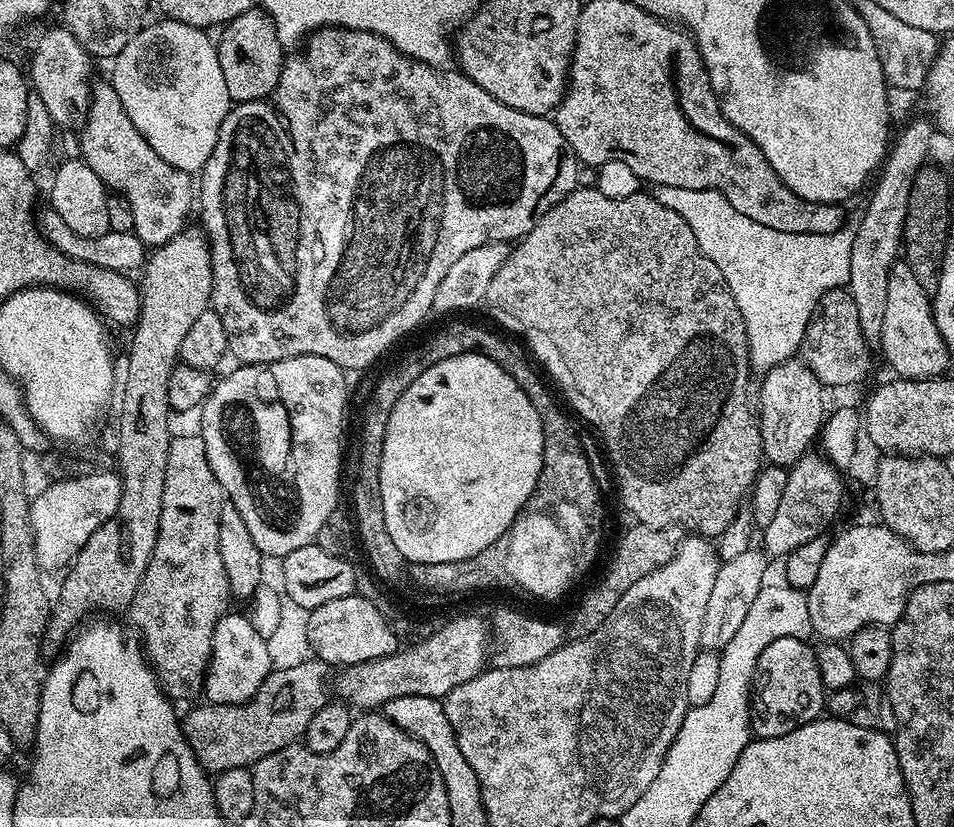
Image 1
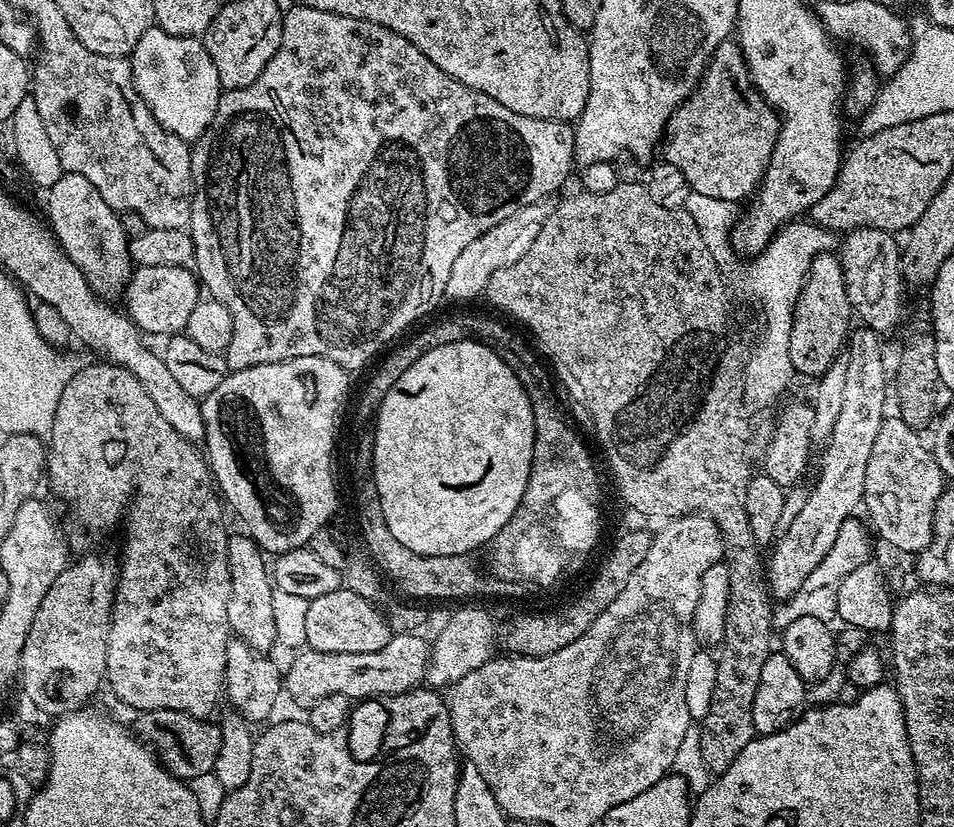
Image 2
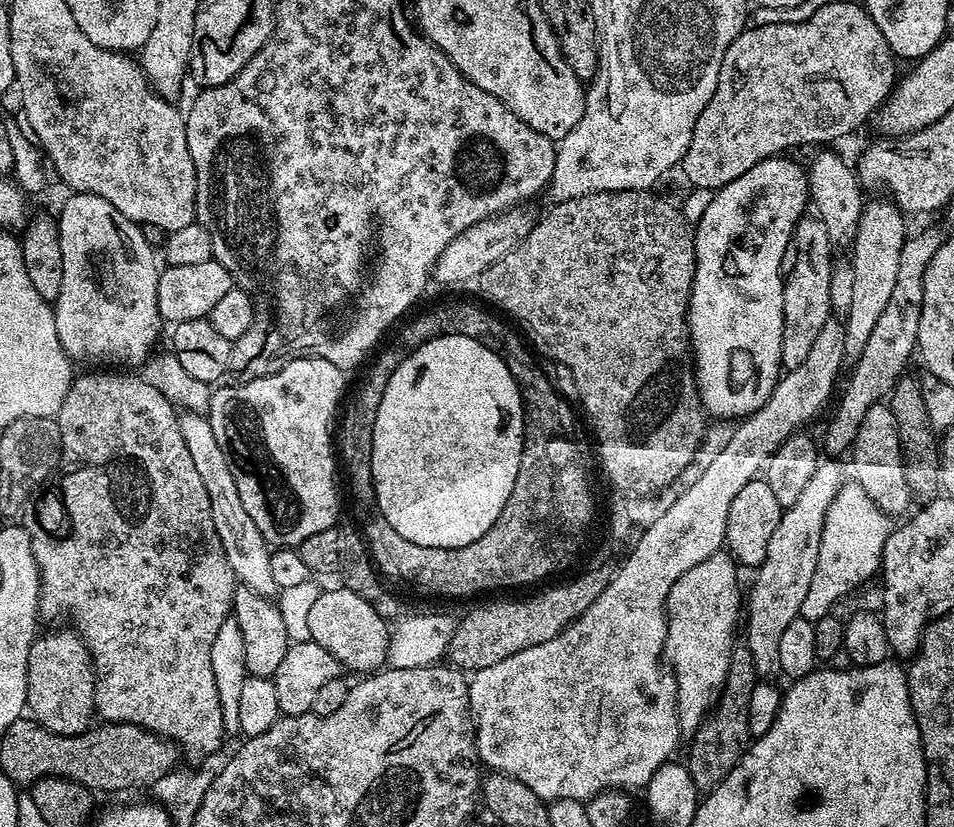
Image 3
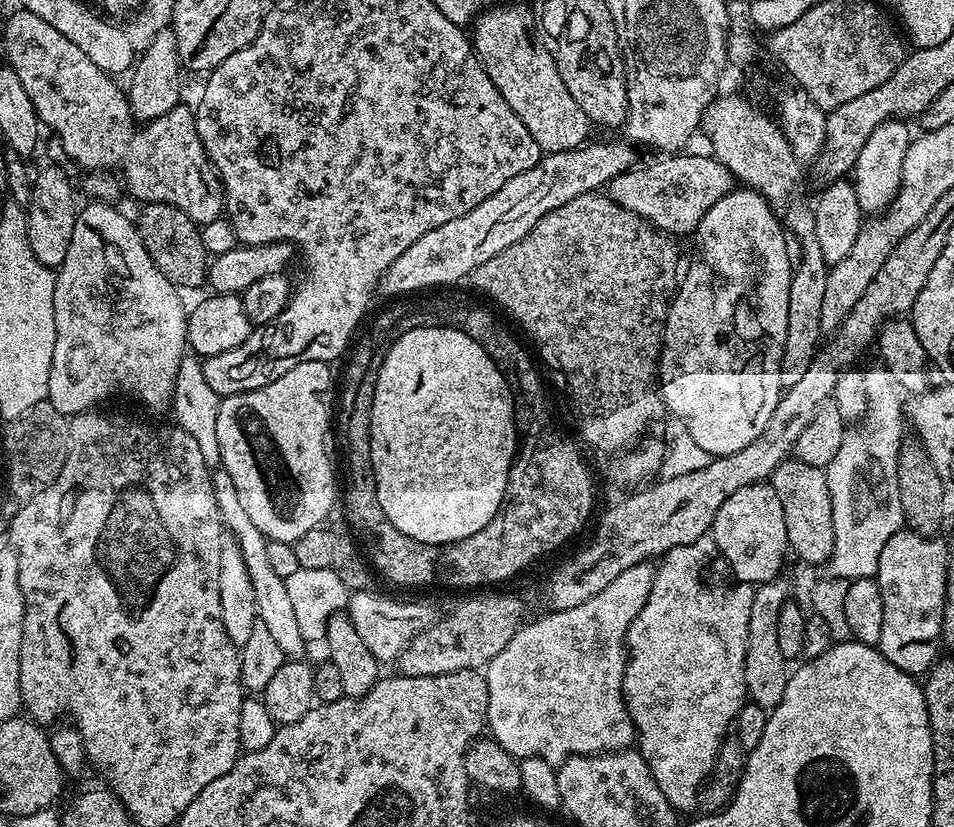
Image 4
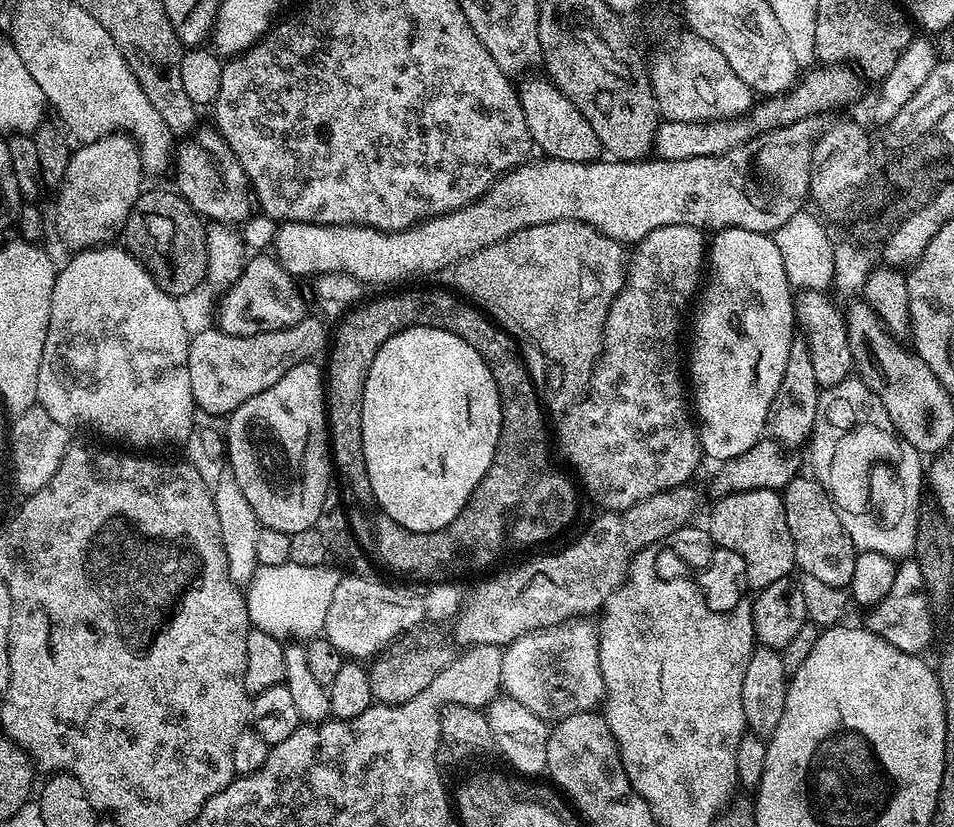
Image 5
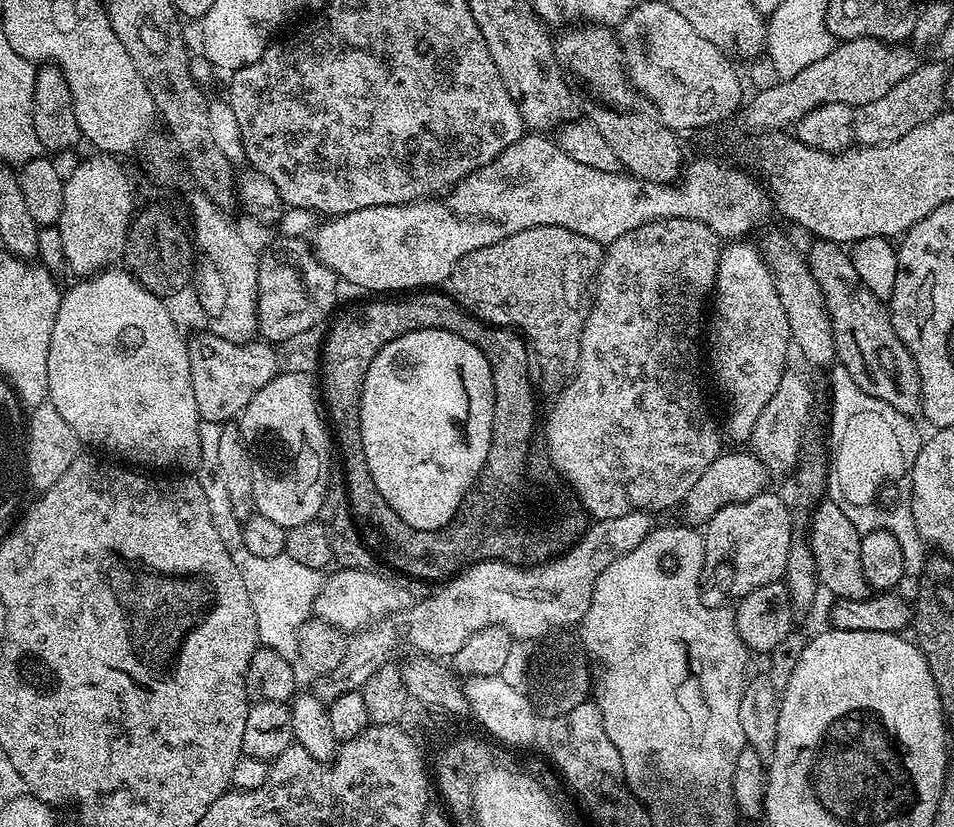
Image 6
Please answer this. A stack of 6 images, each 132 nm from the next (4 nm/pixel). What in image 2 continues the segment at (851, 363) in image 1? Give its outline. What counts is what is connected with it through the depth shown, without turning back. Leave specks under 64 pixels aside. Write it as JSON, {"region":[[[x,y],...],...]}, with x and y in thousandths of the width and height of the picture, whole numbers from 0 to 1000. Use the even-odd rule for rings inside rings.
{"region":[[[871,304],[858,305],[848,319],[847,333],[831,372],[827,423],[832,450],[839,455],[860,456],[886,420],[894,392],[895,378],[891,360],[887,360],[879,308]]]}

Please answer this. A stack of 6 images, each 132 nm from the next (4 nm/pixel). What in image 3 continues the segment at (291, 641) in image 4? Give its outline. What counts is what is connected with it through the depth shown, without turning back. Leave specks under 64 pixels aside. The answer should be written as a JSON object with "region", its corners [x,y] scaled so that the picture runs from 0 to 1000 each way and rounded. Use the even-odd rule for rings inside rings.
{"region":[[[195,496],[188,502],[188,519],[195,533],[195,542],[199,545],[199,554],[206,565],[206,572],[211,574],[212,588],[215,589],[217,602],[220,605],[224,638],[233,654],[233,665],[237,665],[243,693],[255,710],[266,713],[269,721],[288,722],[291,712],[287,704],[287,689],[283,689],[283,659],[264,625],[258,620],[254,602],[251,601],[249,588],[246,586],[245,573],[241,570],[241,561],[229,537],[223,516],[215,502]]]}

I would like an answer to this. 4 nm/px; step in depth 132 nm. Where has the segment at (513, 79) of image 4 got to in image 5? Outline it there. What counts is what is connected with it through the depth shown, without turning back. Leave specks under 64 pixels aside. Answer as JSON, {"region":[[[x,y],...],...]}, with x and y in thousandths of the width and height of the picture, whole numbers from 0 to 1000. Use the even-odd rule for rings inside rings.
{"region":[[[558,92],[543,102],[547,138],[551,138],[551,152],[558,163],[559,175],[563,180],[567,179],[571,190],[581,193],[619,198],[630,192],[627,162],[618,157],[618,148],[610,143],[606,128],[602,128],[602,123],[597,123],[597,119],[593,119],[593,114],[589,114],[589,109],[585,109],[578,96],[566,92]]]}

